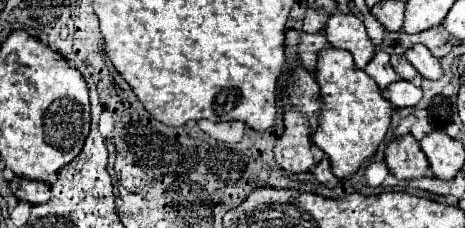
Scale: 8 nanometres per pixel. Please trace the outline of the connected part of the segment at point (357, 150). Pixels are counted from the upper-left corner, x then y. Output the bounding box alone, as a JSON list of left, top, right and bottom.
[312,45,392,179]

